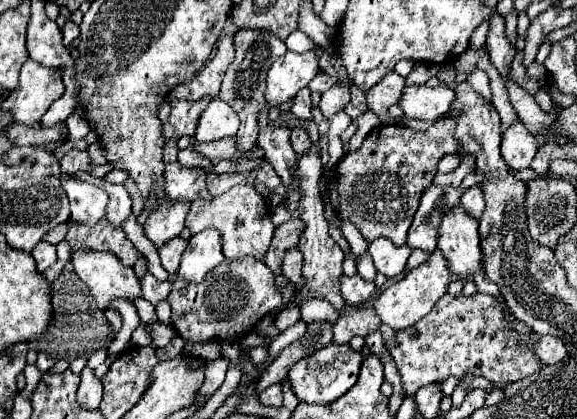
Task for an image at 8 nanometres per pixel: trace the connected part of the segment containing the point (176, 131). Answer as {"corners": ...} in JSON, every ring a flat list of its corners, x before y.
{"corners":[[173,99,169,121,163,123,165,141,177,141,181,137,193,137,201,113,207,109,209,101,199,101,197,105,189,105,189,101]]}

